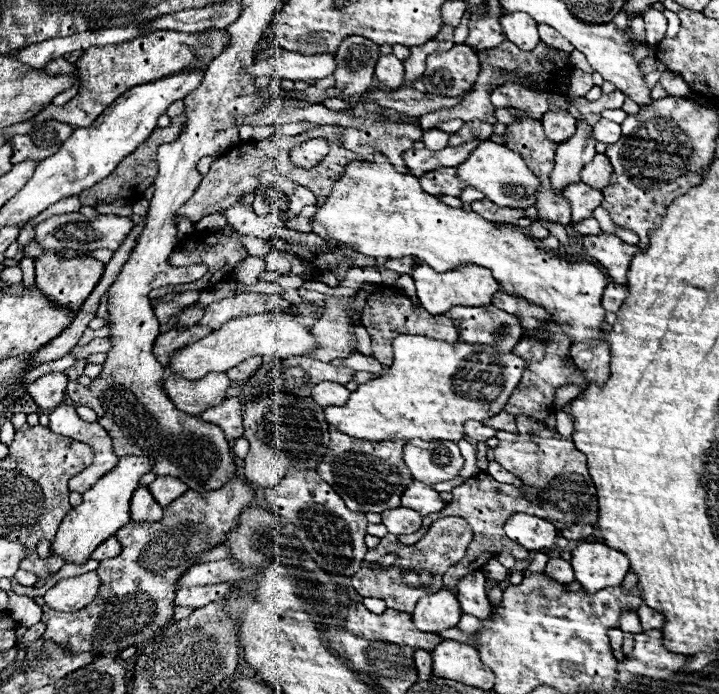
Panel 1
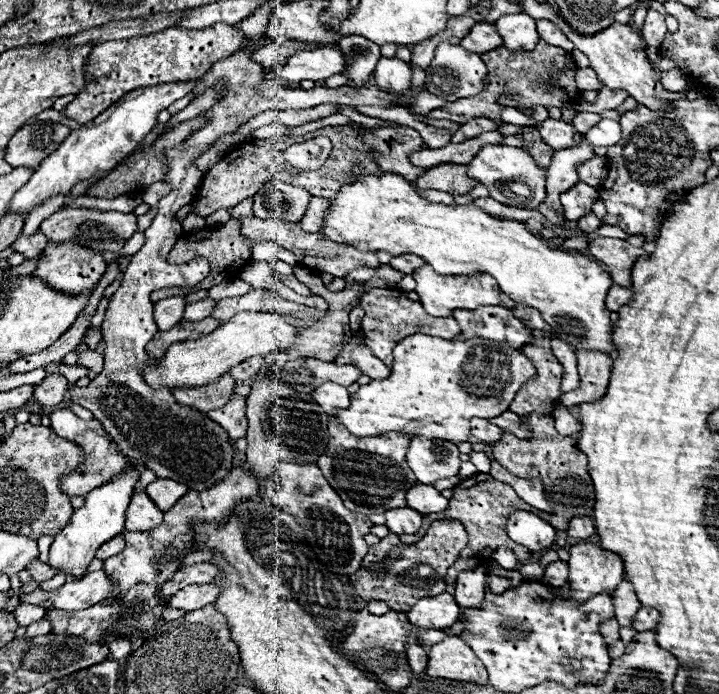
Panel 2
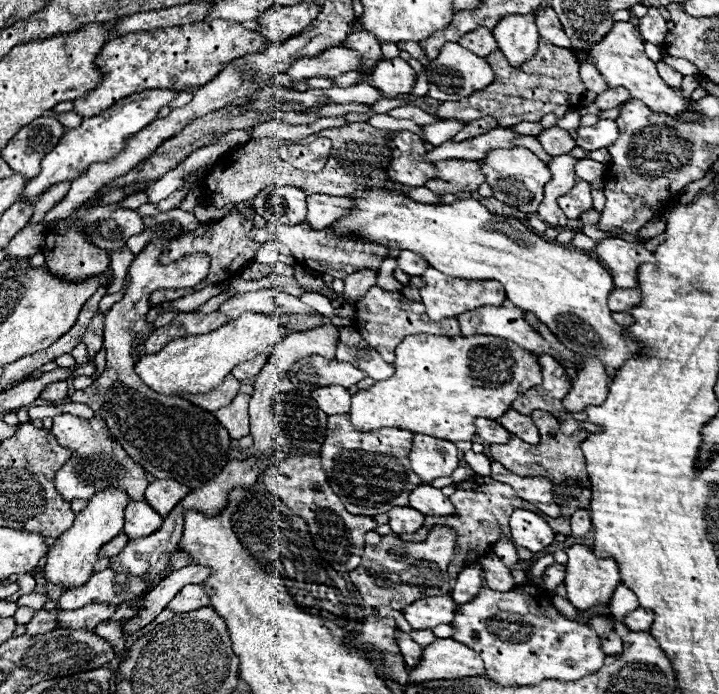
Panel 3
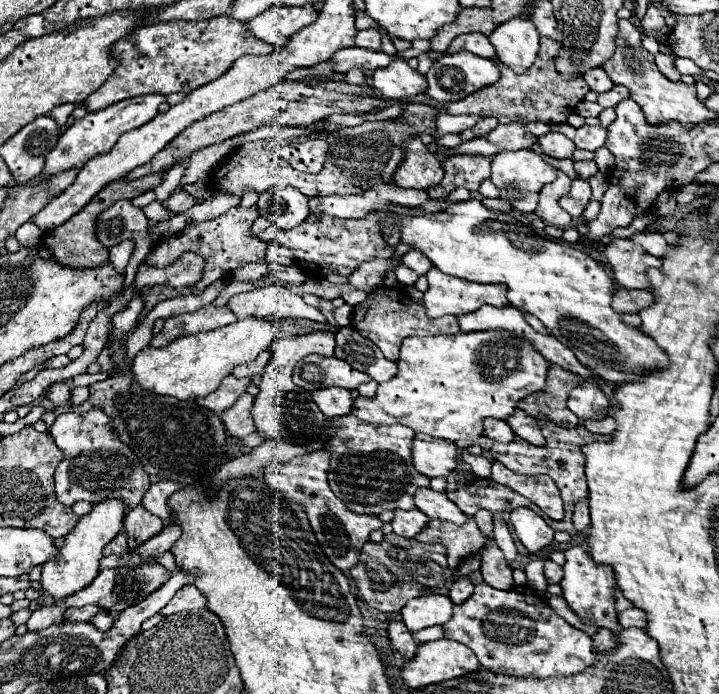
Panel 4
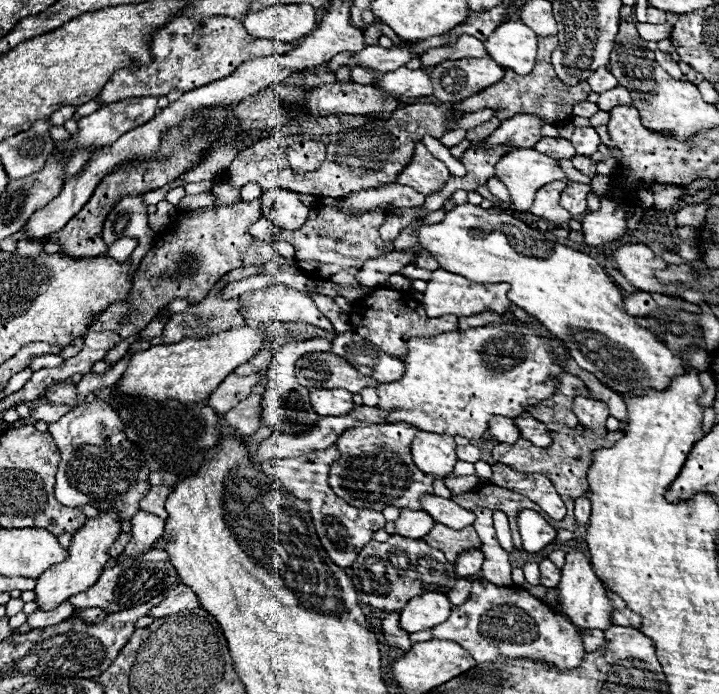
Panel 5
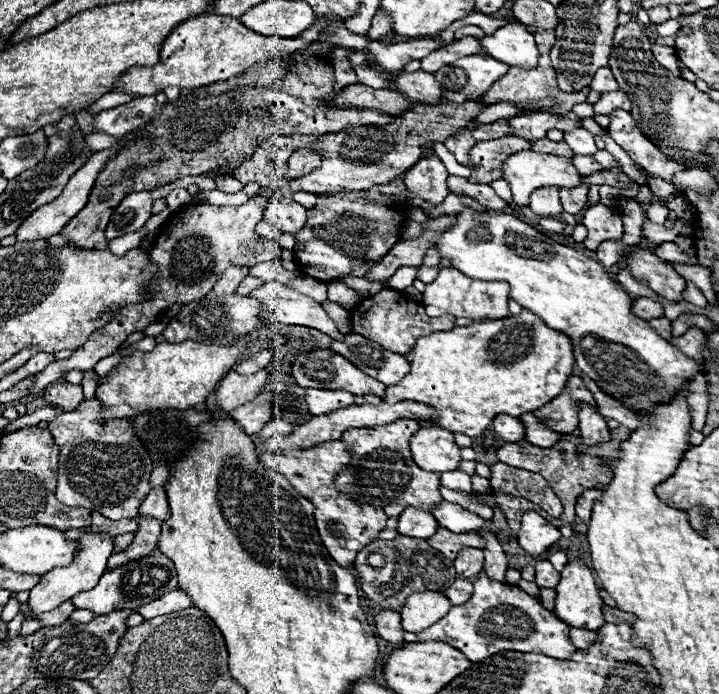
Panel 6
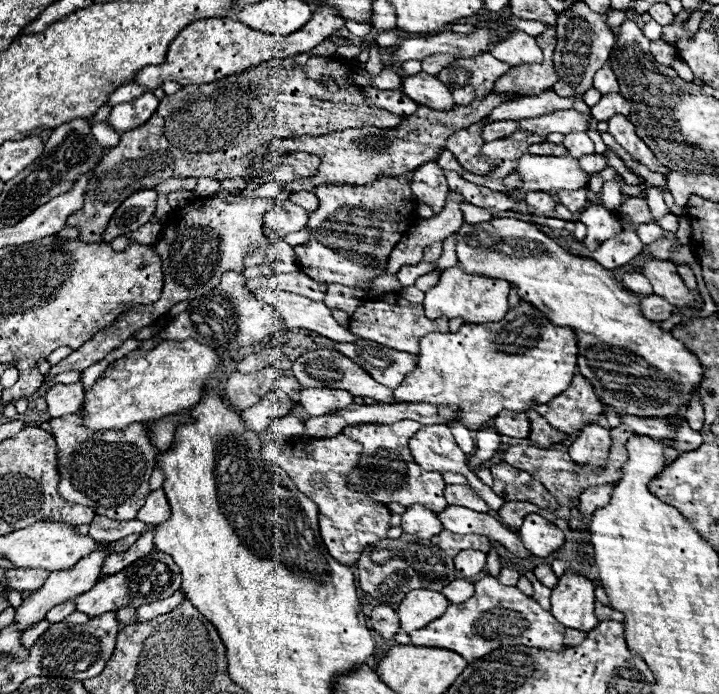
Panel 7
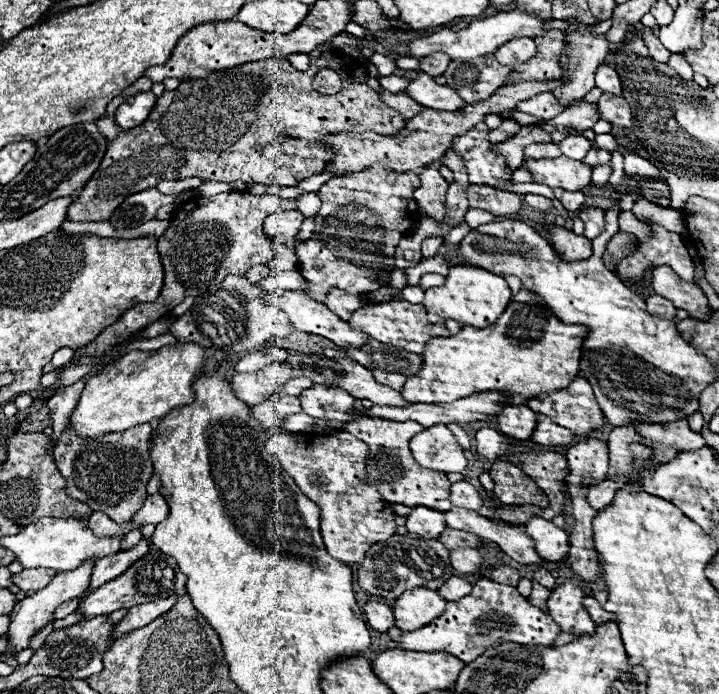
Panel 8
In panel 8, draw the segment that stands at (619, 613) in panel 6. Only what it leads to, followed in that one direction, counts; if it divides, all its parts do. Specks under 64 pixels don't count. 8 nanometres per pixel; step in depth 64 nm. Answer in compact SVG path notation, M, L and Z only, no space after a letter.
M592 596L584 600L584 606L588 606L586 610L588 610L590 618L592 618L596 624L602 624L602 622L608 622L608 620L616 620L616 616L610 614L610 612L606 612L606 610L604 610Z

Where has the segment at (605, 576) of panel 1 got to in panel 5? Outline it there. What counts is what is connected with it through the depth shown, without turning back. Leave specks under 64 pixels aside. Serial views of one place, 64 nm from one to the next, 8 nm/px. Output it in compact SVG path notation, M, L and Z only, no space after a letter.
M570 550L566 554L566 564L562 568L562 580L558 584L560 590L560 604L564 608L564 614L570 618L572 624L580 626L580 628L598 628L598 630L608 630L612 624L610 614L614 610L612 600L606 596L606 584L596 576L596 572L592 570L592 564L588 562L588 558L580 552L580 550Z

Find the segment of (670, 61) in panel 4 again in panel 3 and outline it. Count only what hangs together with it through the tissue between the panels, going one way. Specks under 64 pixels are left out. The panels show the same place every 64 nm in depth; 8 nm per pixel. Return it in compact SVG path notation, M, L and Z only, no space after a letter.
M658 62L656 66L658 66L658 72L660 72L662 80L666 82L666 86L672 88L672 90L680 90L680 86L682 86L682 78L684 78L684 76L682 76L680 72L676 72L674 68L666 66L664 62Z

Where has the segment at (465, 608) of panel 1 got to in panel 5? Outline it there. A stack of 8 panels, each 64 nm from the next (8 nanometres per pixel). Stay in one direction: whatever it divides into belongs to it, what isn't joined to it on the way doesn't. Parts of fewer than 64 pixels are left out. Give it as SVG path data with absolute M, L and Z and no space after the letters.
M460 578L460 580L454 584L454 588L448 592L450 602L452 602L454 606L464 604L464 602L466 602L466 598L470 596L470 588L472 588L472 582L470 582L470 580L466 580L466 578Z

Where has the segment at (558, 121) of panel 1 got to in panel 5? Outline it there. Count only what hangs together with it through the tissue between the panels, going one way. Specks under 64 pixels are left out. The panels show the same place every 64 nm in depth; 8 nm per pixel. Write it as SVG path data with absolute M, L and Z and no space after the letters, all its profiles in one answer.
M540 138L534 148L540 150L540 154L548 154L556 160L570 160L576 154L572 142L566 138Z

